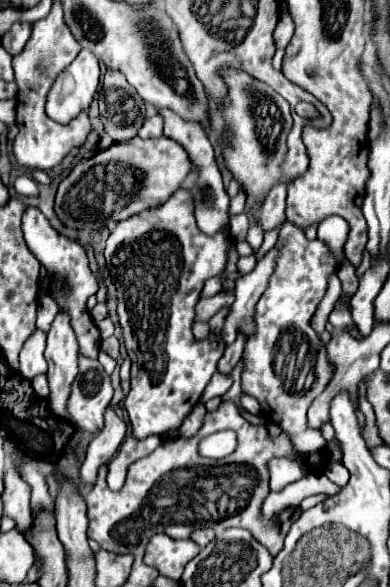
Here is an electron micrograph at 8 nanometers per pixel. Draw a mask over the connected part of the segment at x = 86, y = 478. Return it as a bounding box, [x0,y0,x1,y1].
[81,404,127,486]

